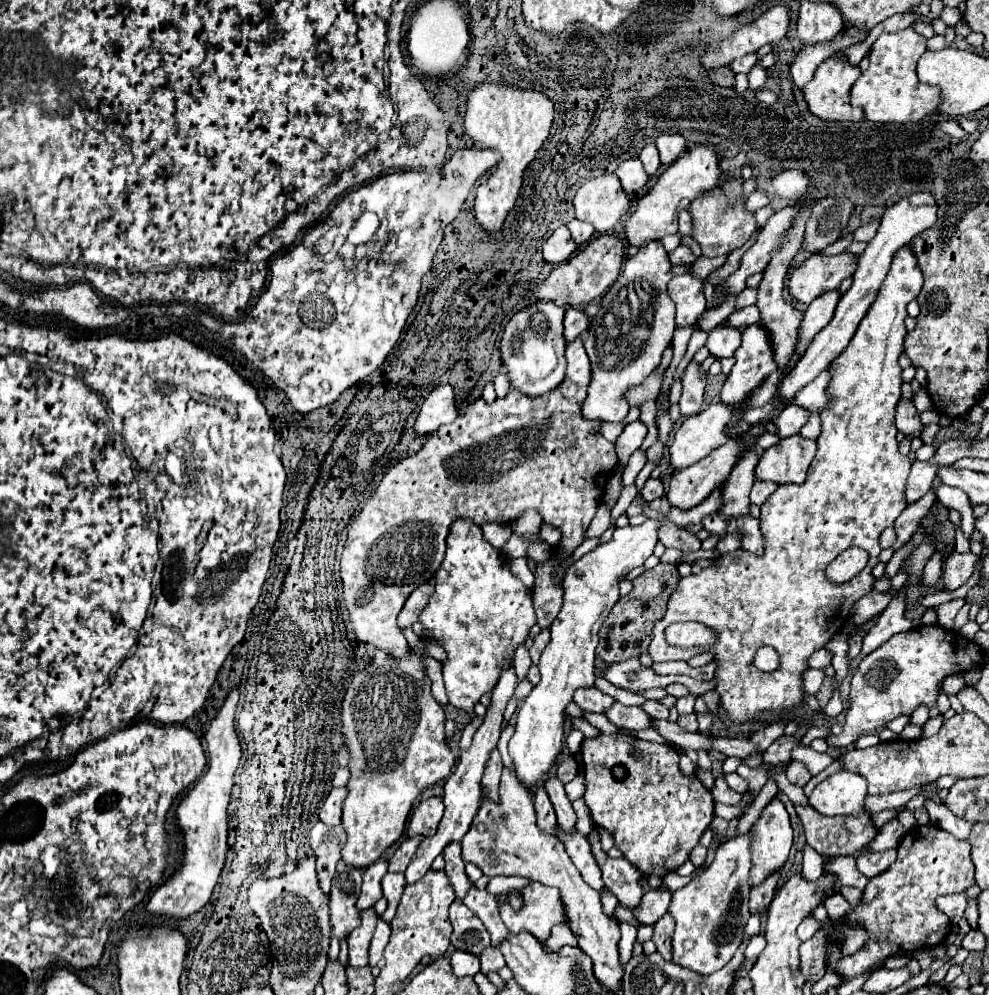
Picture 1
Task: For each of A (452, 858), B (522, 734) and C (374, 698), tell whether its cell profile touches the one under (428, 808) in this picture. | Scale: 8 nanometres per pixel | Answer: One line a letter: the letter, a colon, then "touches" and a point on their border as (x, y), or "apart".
A: apart
B: apart
C: touches (409, 817)

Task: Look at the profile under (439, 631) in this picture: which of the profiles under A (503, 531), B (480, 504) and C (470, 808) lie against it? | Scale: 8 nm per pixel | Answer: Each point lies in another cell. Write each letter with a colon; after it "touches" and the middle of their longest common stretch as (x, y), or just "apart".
A: touches (488, 541)
B: touches (448, 535)
C: touches (499, 679)

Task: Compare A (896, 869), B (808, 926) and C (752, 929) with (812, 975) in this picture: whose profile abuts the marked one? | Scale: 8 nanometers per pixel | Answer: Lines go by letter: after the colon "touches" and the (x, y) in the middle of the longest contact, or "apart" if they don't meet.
A: touches (824, 953)
B: touches (811, 936)
C: apart

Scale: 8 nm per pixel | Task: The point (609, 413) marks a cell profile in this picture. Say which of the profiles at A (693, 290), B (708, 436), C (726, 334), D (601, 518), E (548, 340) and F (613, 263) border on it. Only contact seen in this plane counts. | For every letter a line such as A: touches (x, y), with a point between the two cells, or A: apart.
A: touches (672, 301)
B: apart
C: apart
D: apart
E: apart
F: touches (615, 280)

